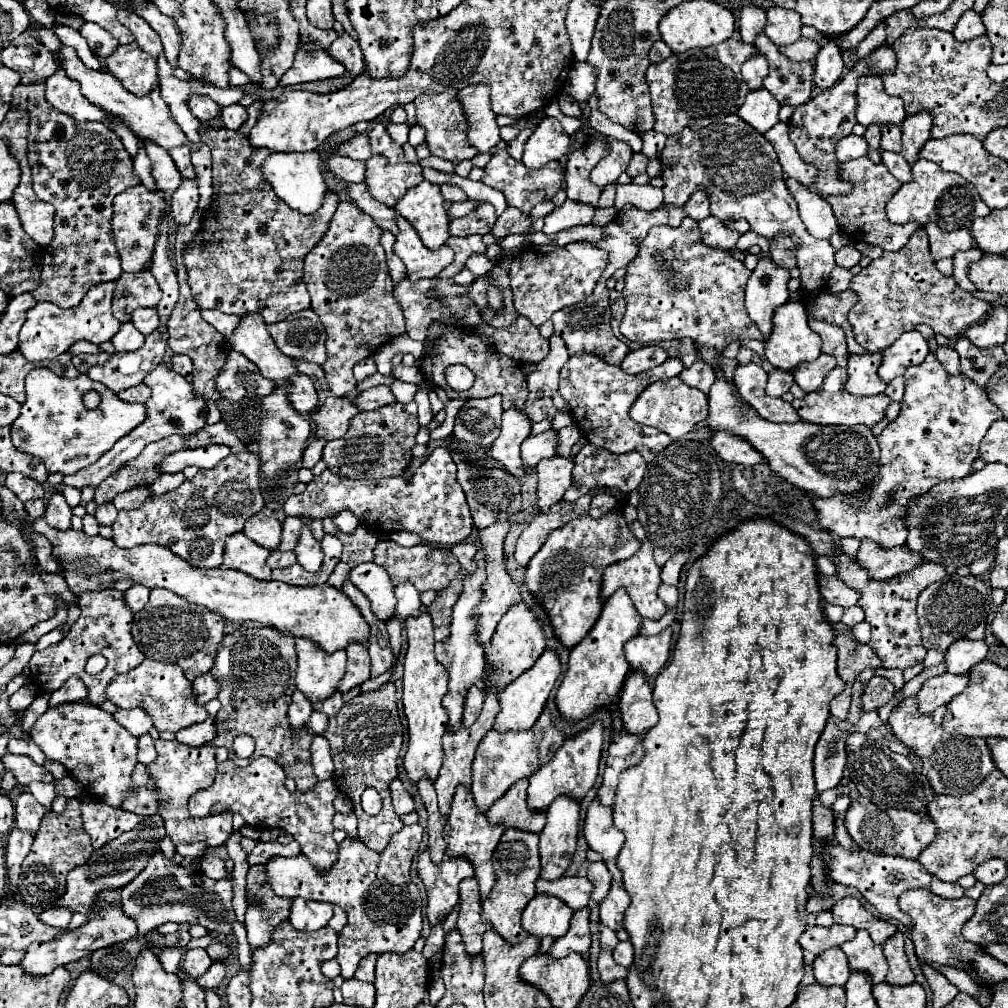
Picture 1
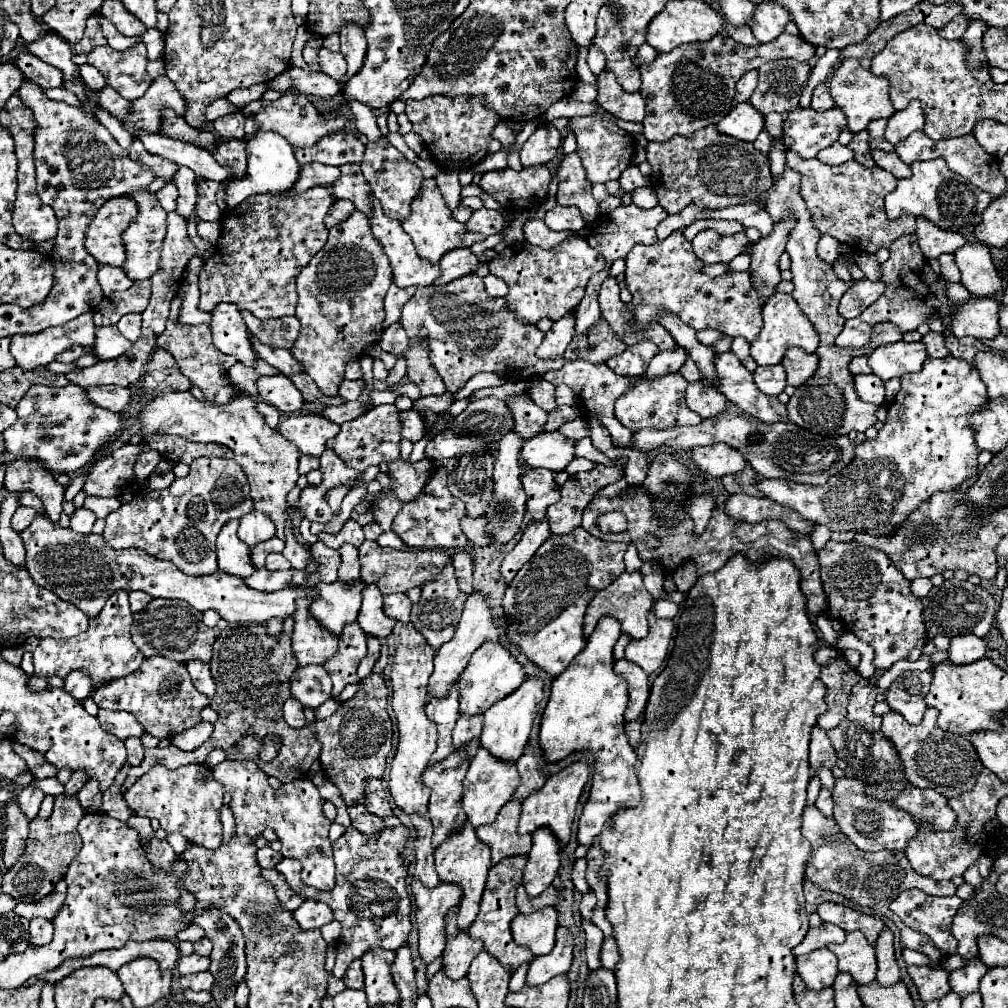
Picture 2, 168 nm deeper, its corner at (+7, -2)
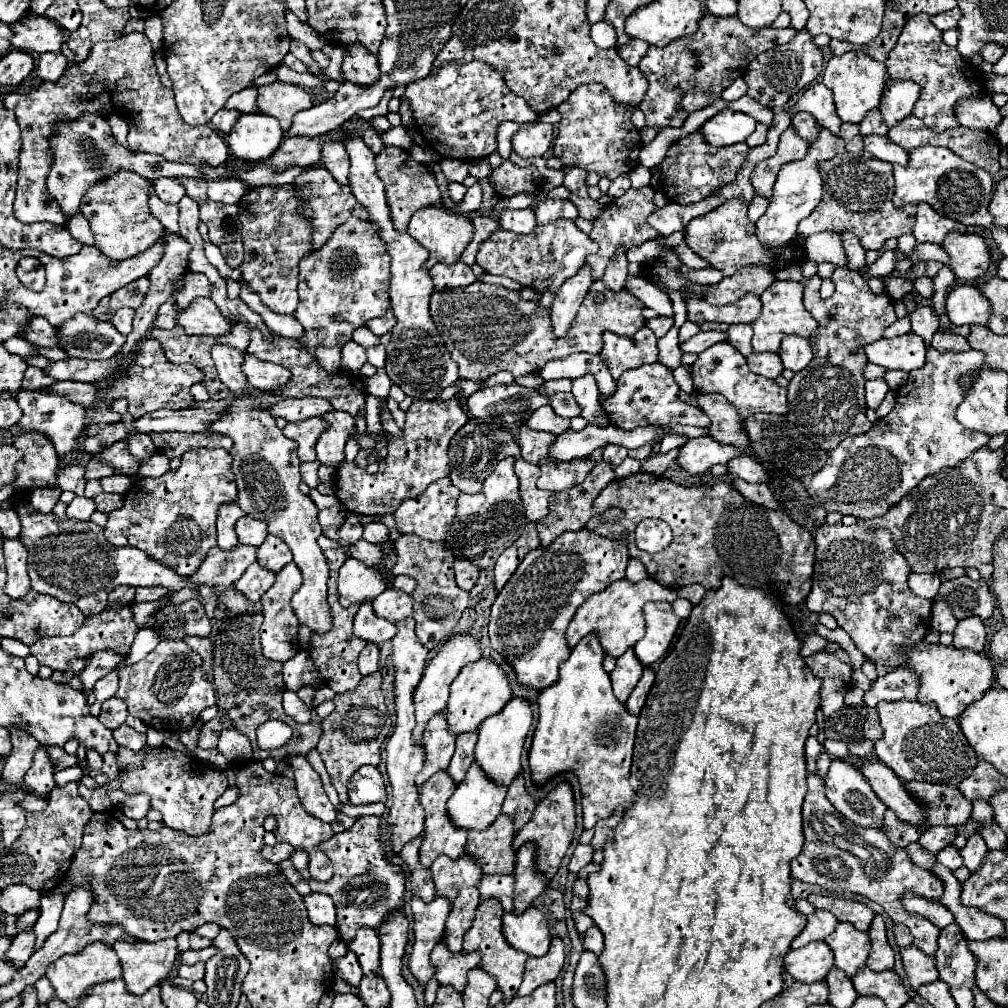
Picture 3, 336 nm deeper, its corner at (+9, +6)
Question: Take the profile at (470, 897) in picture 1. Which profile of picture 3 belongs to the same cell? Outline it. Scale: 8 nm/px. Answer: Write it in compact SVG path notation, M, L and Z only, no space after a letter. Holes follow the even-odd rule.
M442 938L434 946L430 962L436 968L436 980L440 984L452 984L458 992L462 992L466 986L466 972L480 964L480 952L452 954L452 950L448 950L448 944Z

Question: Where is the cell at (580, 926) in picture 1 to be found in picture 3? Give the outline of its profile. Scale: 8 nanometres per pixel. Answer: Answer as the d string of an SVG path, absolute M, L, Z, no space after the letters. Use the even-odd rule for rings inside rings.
M554 936L552 946L544 958L528 958L524 982L518 990L518 996L532 994L532 990L536 990L540 984L556 980L556 976L560 974L560 970L564 966L564 958L566 958L564 942L562 942L562 938Z

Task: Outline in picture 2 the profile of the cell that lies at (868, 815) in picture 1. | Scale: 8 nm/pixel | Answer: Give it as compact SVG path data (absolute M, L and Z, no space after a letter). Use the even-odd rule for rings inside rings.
M836 778L832 800L834 800L834 820L842 832L854 842L860 850L904 850L908 840L914 838L916 826L910 814L894 810L886 800L874 800L864 792L864 782L854 778Z

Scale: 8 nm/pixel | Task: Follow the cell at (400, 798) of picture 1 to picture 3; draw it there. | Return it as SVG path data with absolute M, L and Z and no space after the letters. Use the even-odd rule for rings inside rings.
M362 766L348 782L348 796L352 804L386 802L386 786L376 766Z

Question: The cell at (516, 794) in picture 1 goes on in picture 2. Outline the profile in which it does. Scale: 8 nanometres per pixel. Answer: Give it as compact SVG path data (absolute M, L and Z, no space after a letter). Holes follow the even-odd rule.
M516 800L508 802L498 814L496 822L490 826L478 826L476 836L480 842L488 844L492 850L492 866L508 856L526 856L532 846L532 836L518 836L518 818L520 804Z

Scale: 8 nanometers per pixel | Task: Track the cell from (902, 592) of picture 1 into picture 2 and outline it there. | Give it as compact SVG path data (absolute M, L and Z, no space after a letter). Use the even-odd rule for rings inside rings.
M828 540L826 546L818 552L818 564L820 564L820 574L822 574L824 594L826 594L826 600L828 600L826 614L842 620L846 632L852 632L862 642L866 642L874 648L876 670L874 670L872 682L878 680L894 662L920 658L922 648L926 644L926 626L924 626L924 618L922 618L924 606L910 592L910 580L904 578L904 574L892 564L892 560L882 550L860 546L858 542Z

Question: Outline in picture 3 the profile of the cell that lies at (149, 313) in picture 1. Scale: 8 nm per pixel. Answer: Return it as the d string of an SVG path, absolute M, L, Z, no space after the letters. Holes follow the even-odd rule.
M122 308L112 316L112 324L122 334L130 334L132 332L132 320L134 320L134 308Z

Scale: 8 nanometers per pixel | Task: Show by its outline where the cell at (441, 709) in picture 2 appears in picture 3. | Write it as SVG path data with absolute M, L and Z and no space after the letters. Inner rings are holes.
M434 714L422 736L426 746L426 760L422 770L416 776L416 786L422 786L432 774L448 768L448 762L454 754L454 742L456 742L456 736L448 730L446 714Z

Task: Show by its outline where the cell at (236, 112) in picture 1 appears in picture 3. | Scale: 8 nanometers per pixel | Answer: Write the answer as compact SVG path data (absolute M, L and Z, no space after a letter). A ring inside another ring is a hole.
M220 110L212 116L212 126L224 134L228 134L232 130L232 126L236 124L236 118L240 116L238 110Z

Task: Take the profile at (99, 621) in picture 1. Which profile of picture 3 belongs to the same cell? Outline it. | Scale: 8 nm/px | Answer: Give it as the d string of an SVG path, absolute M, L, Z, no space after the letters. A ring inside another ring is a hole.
M112 606L106 608L98 616L88 616L84 626L76 630L72 636L56 636L56 638L38 638L30 650L38 658L40 664L52 668L52 670L62 670L66 672L72 660L76 658L86 658L98 650L112 650L116 654L128 654L132 640L136 638L136 622L132 622L132 610L130 606Z

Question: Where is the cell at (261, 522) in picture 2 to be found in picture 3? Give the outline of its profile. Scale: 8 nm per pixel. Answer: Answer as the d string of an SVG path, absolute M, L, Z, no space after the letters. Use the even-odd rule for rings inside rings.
M246 514L236 522L236 534L242 544L260 546L264 542L264 538L268 536L268 526L264 526L264 522Z

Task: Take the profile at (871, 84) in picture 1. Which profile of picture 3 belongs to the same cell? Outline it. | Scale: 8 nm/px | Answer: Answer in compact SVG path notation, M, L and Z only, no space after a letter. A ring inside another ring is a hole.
M848 52L842 56L830 58L830 62L824 68L822 78L824 78L822 80L824 86L834 92L834 104L836 104L836 112L838 112L840 120L858 124L858 122L862 122L862 118L866 116L868 110L880 106L888 74L886 74L886 66L882 62L872 60L868 54Z

